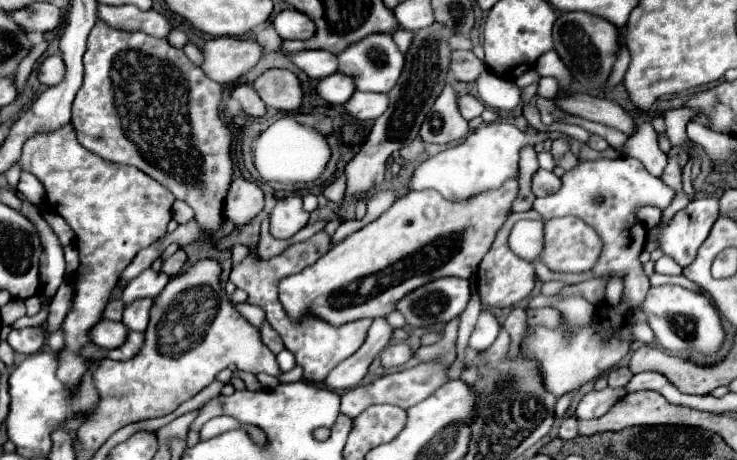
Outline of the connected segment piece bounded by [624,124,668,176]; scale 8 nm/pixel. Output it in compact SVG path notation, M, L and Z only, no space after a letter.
M642 124L638 128L638 132L634 136L630 136L630 140L624 148L624 154L640 160L644 164L644 168L654 176L662 176L662 170L668 162L668 156L658 146L658 136L656 136L652 124Z

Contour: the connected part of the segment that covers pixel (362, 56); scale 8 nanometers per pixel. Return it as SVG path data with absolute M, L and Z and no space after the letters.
M388 34L366 36L364 40L358 40L356 44L348 46L336 58L338 58L338 72L352 76L356 90L362 90L362 92L380 92L380 94L390 92L390 88L396 84L404 66L404 54L398 50L392 36Z

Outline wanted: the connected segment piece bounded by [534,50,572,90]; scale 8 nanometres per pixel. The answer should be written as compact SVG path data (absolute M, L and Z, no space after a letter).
M552 50L552 52L544 52L544 56L540 56L540 60L536 62L536 72L540 72L542 76L554 76L560 82L562 90L568 90L572 76L568 72L568 68L564 66L564 62L560 60L560 56Z

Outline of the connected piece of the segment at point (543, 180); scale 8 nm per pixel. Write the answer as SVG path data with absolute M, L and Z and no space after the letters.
M538 170L532 178L532 192L536 196L548 196L548 194L554 194L556 190L560 188L560 178L556 178L554 172L548 172L548 170Z

